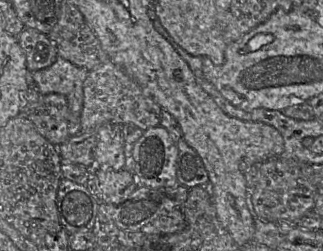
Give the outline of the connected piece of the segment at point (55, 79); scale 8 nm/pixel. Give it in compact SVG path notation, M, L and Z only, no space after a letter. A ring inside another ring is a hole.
M57 57L48 68L33 71L33 80L42 95L62 94L68 102L68 131L70 136L80 131L80 115L83 107L83 84L88 71Z

